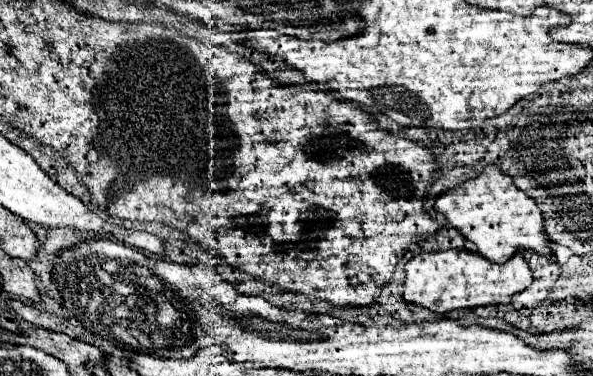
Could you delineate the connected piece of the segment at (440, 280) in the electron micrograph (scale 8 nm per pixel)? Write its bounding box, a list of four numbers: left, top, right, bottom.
[404,249,532,315]

